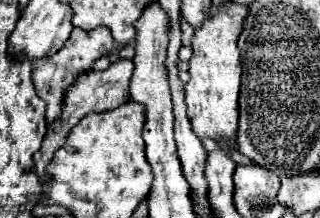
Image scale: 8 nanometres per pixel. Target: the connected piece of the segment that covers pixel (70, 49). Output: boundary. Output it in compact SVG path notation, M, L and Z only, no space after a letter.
M74 28L68 42L54 56L50 56L46 60L34 60L32 62L34 88L36 88L38 96L46 102L46 120L48 122L52 122L54 118L60 116L62 96L64 96L66 88L76 80L76 76L80 76L82 72L88 72L94 60L110 54L112 50L114 50L114 40L112 40L112 34L106 28L94 28L90 32Z

